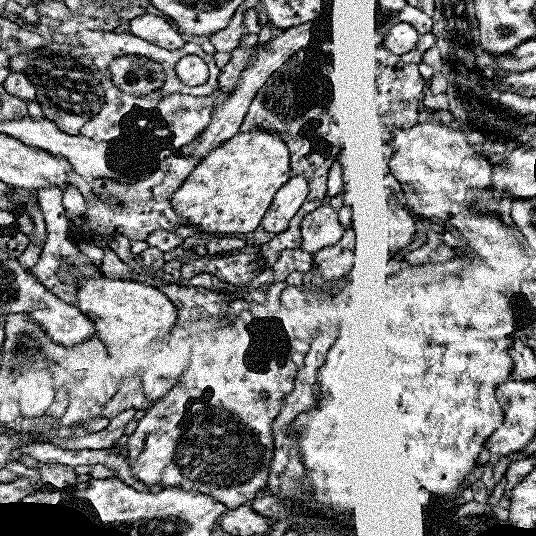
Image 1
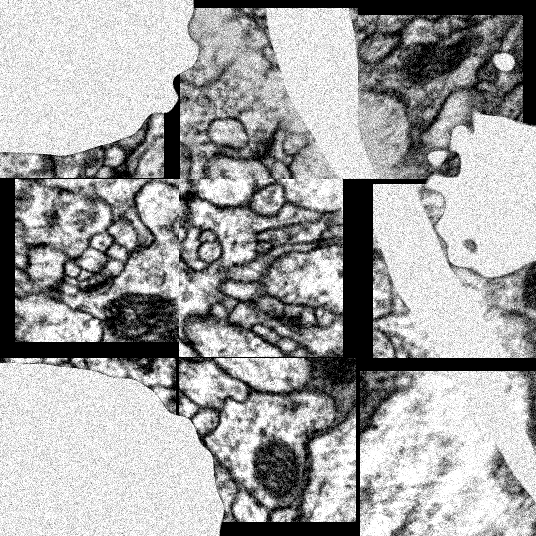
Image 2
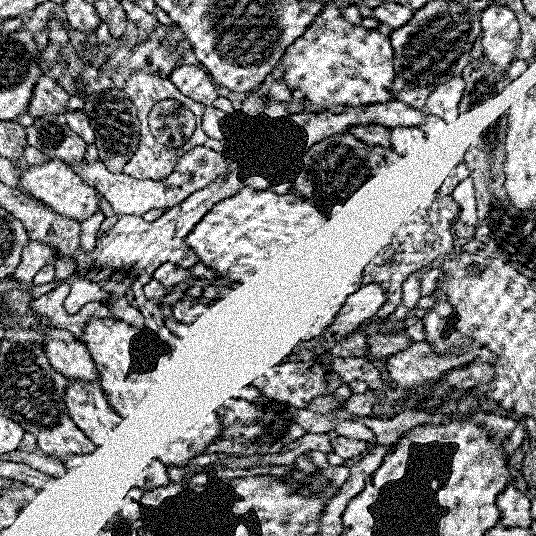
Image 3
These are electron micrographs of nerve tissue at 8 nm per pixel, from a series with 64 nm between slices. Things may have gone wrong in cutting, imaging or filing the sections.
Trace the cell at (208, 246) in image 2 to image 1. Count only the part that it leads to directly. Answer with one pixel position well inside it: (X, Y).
(153, 257)

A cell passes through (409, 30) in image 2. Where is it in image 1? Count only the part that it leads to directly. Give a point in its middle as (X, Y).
(402, 39)

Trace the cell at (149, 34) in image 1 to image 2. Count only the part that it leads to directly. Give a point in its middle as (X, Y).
(243, 33)

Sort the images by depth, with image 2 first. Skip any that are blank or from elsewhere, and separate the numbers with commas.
2, 3, 1

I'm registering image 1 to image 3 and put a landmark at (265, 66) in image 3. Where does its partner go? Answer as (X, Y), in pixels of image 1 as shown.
(230, 5)

